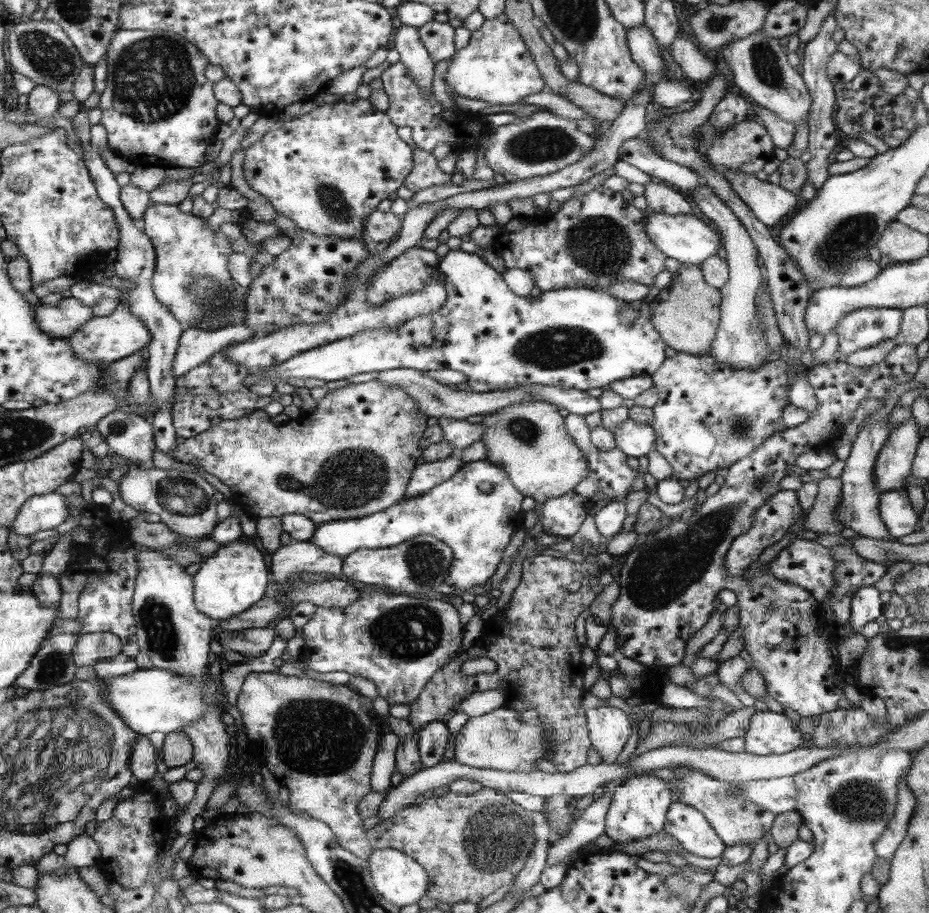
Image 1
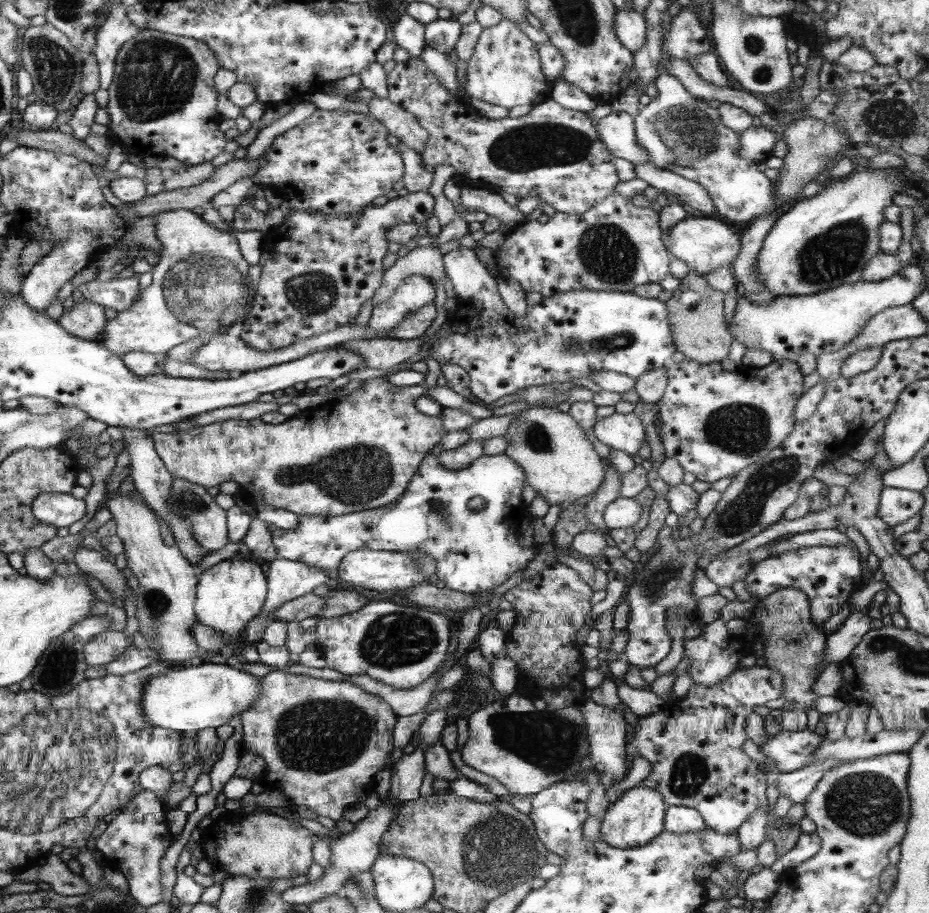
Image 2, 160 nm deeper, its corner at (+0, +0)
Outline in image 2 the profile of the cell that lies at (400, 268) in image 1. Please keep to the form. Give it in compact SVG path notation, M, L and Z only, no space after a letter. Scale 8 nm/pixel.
M421 274L407 276L390 298L374 306L367 323L371 334L375 334L376 339L384 338L387 330L399 326L409 314L434 302L434 287Z

